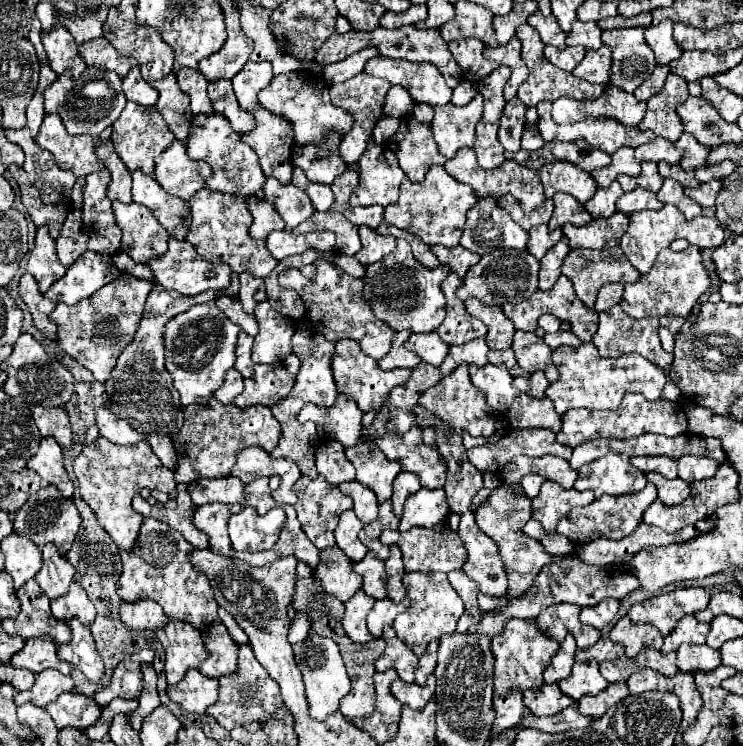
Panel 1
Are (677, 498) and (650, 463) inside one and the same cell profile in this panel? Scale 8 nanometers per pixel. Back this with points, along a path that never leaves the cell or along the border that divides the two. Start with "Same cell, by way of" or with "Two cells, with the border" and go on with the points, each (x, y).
Two cells, with the border (645, 474), (655, 471), (656, 473), (659, 473), (660, 475), (666, 477), (666, 479), (676, 479), (676, 477), (678, 477)

